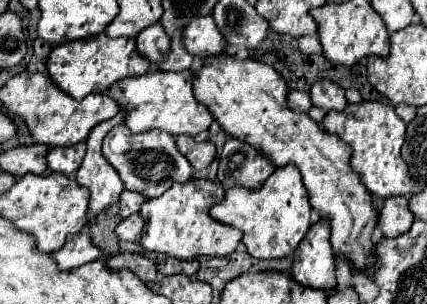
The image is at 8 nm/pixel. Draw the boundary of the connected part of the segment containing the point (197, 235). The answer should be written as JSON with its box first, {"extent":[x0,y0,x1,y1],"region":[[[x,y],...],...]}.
{"extent":[141,179,243,259],"region":[[[191,179],[187,183],[177,183],[161,197],[149,199],[141,207],[141,217],[145,221],[145,233],[141,237],[141,245],[147,251],[157,251],[177,259],[195,259],[199,255],[207,257],[227,257],[235,253],[237,245],[243,239],[241,229],[233,229],[229,225],[221,225],[209,215],[209,209],[221,203],[225,191],[217,181]]]}

